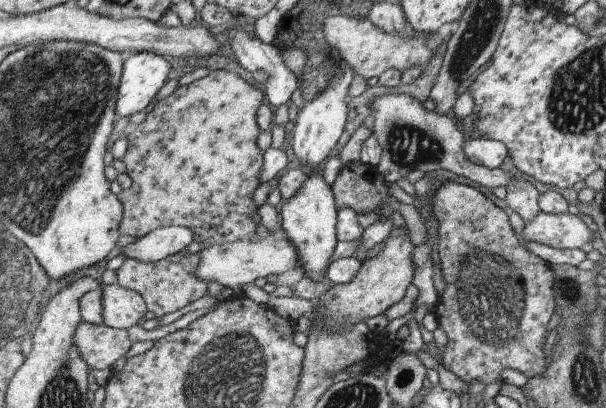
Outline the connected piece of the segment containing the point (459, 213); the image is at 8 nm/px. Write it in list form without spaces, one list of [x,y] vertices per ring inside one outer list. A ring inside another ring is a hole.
[[[446,182],[442,184],[432,198],[432,214],[434,218],[438,220],[439,234],[438,236],[438,252],[440,253],[440,264],[442,269],[442,276],[447,284],[447,288],[443,293],[437,294],[437,300],[435,305],[435,315],[438,325],[446,332],[448,337],[448,344],[446,344],[446,350],[443,358],[443,366],[450,372],[454,373],[464,383],[474,382],[474,379],[484,382],[484,384],[490,384],[500,379],[500,371],[504,367],[513,367],[514,370],[518,370],[520,374],[532,378],[532,376],[538,376],[538,374],[544,374],[546,372],[546,358],[544,358],[544,350],[542,345],[545,343],[544,334],[546,334],[548,328],[548,322],[555,312],[554,294],[552,290],[552,284],[554,284],[554,272],[549,263],[538,258],[532,252],[530,252],[522,243],[518,240],[512,225],[510,223],[508,214],[505,210],[501,210],[492,202],[488,200],[484,194],[472,188],[472,186],[466,186],[466,184],[458,184],[458,182]]]

